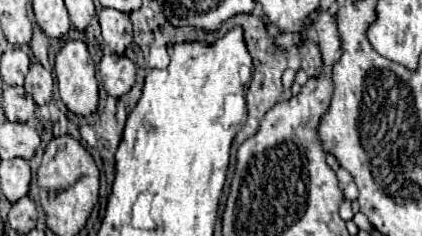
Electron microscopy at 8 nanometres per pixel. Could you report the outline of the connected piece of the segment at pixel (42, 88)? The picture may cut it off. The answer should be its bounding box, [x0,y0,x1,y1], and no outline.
[24,62,54,106]

